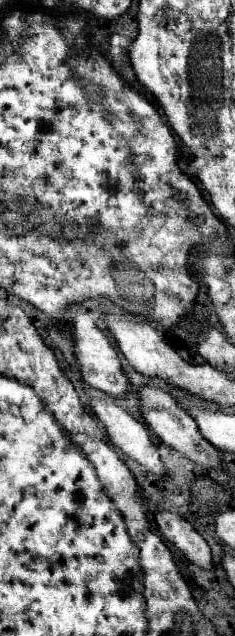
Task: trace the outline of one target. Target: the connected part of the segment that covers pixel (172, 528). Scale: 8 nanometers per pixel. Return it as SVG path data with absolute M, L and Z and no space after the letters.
M156 512L156 522L162 536L172 542L192 564L204 570L214 570L208 542L182 516L172 512Z

